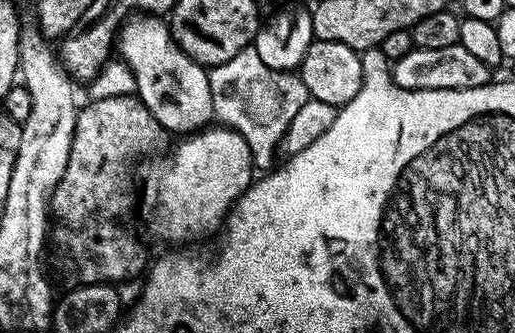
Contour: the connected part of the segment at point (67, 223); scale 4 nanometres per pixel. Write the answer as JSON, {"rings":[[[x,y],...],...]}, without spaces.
{"rings":[[[136,96],[99,99],[88,105],[77,111],[67,168],[49,200],[52,221],[57,221],[51,238],[57,241],[66,268],[77,274],[78,283],[121,284],[124,278],[140,275],[147,266],[140,240],[117,222],[129,214],[129,185],[133,182],[129,162],[163,145],[167,131]]]}

